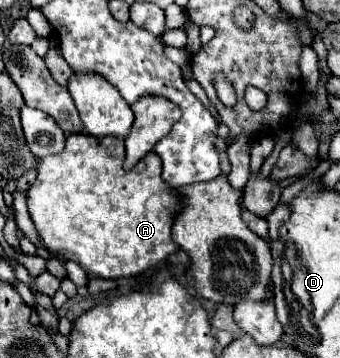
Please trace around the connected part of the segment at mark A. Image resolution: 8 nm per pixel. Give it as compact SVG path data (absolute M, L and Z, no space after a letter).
M69 134L65 148L59 154L37 162L37 178L27 190L27 208L43 246L75 260L87 274L109 280L133 278L155 270L179 250L171 238L179 198L161 178L161 158L155 152L149 152L129 172L123 170L123 160L123 138L87 138L87 134Z

